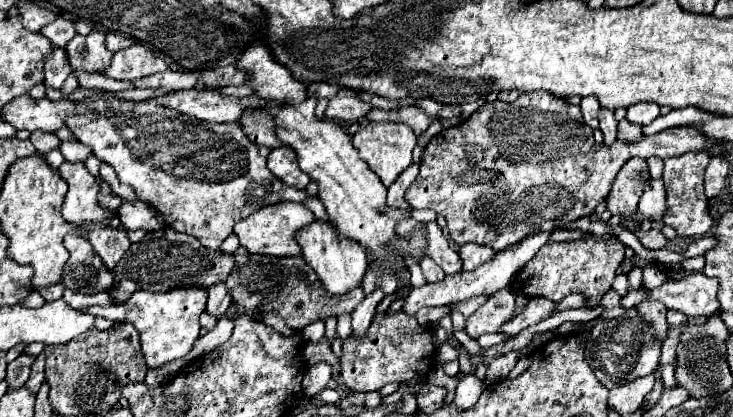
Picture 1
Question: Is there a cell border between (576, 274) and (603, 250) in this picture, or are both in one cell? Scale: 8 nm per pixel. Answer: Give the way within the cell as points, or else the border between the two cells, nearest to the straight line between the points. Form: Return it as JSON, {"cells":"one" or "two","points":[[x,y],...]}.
{"cells":"one","points":[[596,270]]}

